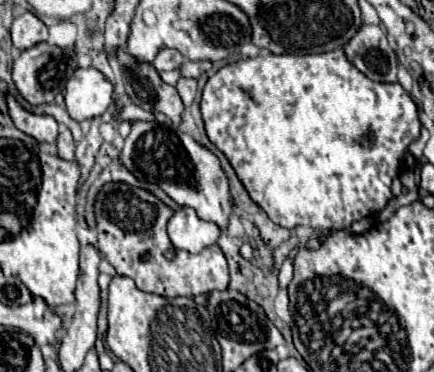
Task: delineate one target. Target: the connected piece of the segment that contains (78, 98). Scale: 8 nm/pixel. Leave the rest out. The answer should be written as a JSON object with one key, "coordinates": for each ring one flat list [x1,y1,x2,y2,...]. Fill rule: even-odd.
{"coordinates":[[76,69,66,83,66,109,74,121,100,117,112,103,112,85,98,69]]}

